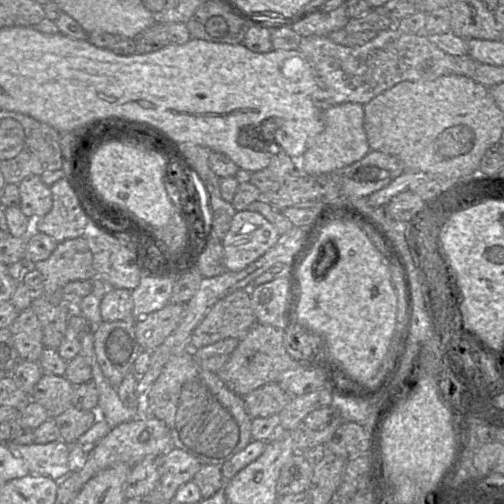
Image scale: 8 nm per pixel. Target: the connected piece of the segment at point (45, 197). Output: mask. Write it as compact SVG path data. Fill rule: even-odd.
M30 175L19 184L20 208L32 219L40 219L52 208L53 199L50 187L41 179L41 175Z

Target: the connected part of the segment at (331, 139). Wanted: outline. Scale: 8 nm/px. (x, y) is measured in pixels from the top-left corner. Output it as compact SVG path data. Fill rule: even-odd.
M342 103L323 110L325 128L312 139L302 157L297 159L297 170L310 176L327 175L362 159L370 151L363 117L364 105L359 103Z

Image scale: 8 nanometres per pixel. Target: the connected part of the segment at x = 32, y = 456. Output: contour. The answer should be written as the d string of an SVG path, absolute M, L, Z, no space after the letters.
M62 440L47 444L5 444L13 455L22 458L27 463L29 474L49 477L59 483L71 473L68 467L70 445Z

